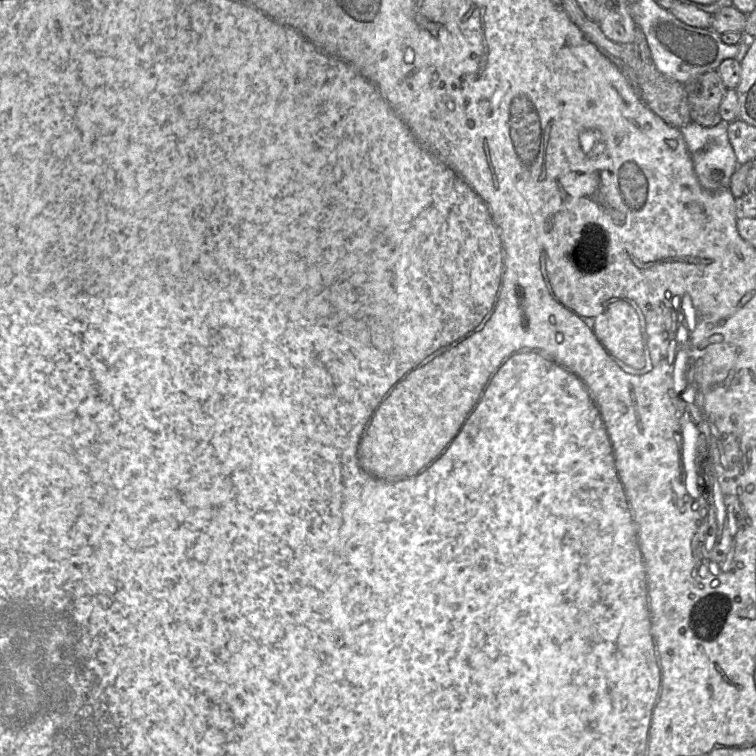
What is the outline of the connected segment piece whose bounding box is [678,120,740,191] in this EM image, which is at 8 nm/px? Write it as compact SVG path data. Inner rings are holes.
M721 120L716 126L704 127L694 122L689 122L680 129L688 150L690 152L695 173L700 185L709 191L716 191L719 188L729 188L732 175L740 166L733 147L728 137L729 122ZM719 169L724 175L721 181L712 181L712 170Z

